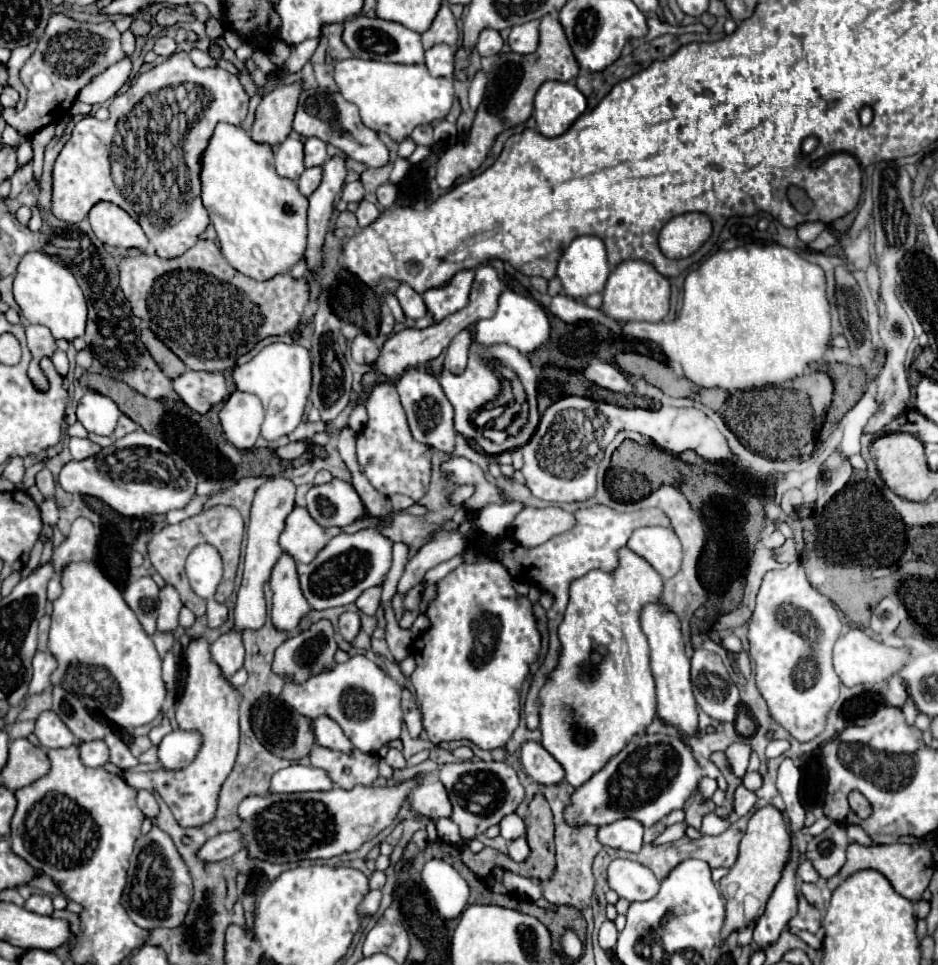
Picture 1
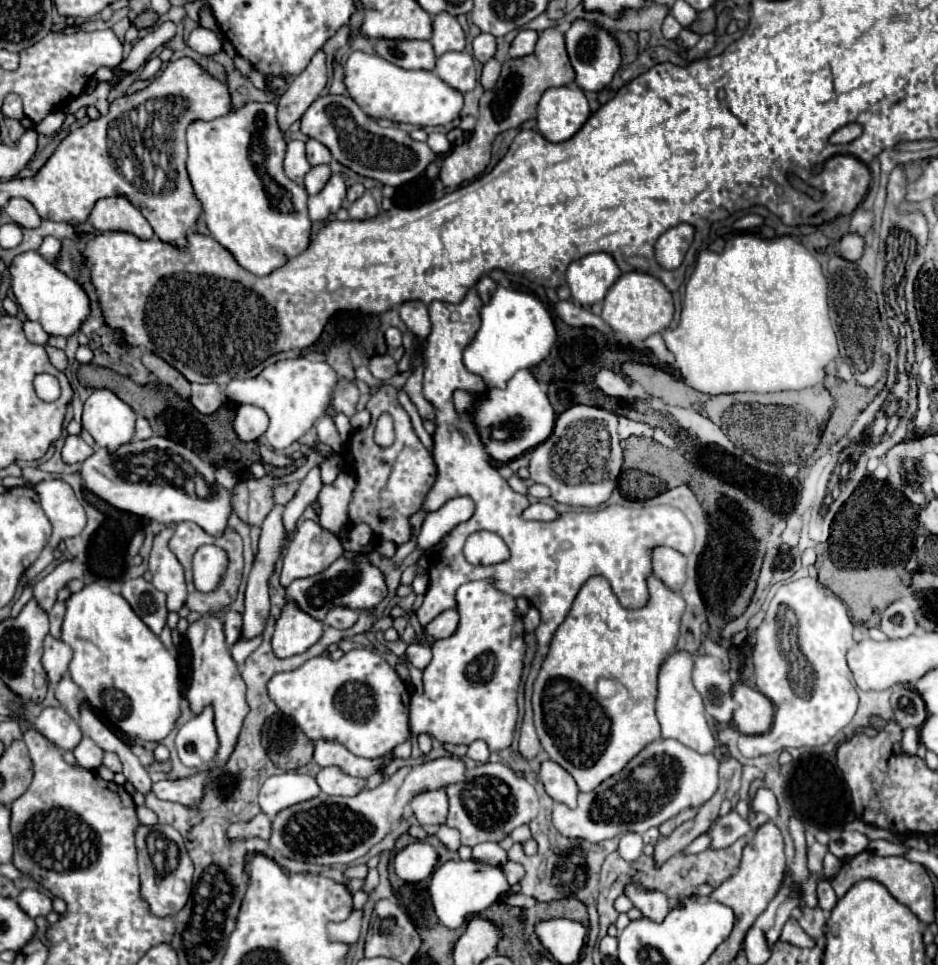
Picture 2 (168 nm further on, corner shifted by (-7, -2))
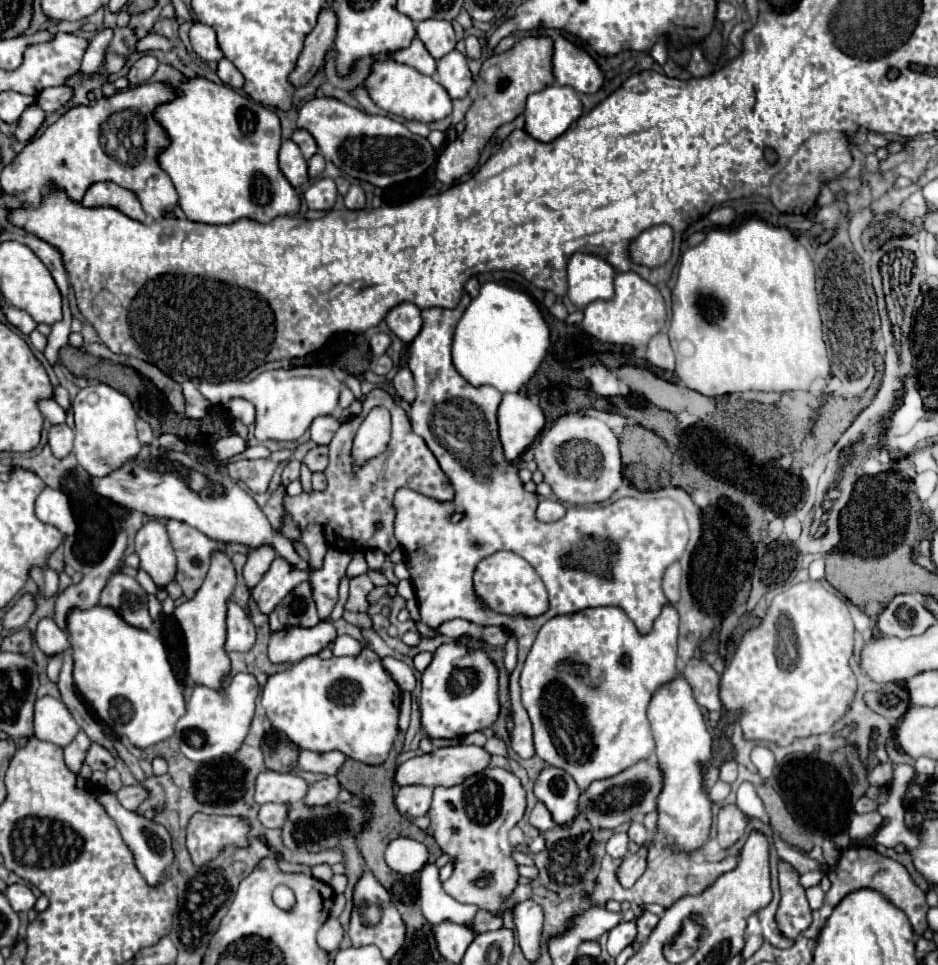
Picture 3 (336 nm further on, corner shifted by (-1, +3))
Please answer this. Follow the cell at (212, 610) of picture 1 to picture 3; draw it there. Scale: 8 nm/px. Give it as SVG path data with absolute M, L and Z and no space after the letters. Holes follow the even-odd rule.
M234 601L228 603L228 637L226 637L226 651L248 651L256 641L256 631L248 613L238 607Z

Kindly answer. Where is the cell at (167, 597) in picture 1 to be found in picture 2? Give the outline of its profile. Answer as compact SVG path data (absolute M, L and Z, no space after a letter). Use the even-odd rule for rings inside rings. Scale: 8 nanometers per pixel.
M164 528L162 532L156 534L148 558L148 570L152 574L154 588L162 590L168 596L168 610L178 612L186 602L186 584L184 584L184 570L178 558L168 548L172 532L174 532L172 528Z

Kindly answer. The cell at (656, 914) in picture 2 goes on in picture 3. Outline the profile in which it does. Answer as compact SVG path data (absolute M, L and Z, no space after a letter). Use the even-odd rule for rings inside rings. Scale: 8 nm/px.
M640 911L640 915L636 917L636 923L638 923L638 937L636 937L636 941L640 943L640 941L646 941L650 937L652 929L658 923L658 915L654 915L650 911Z

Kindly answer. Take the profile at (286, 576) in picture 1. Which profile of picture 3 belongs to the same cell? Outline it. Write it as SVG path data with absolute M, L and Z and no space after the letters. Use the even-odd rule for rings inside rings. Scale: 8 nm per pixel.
M330 621L318 623L316 627L284 627L272 633L268 655L272 663L296 663L306 655L318 653L334 639L336 629Z

